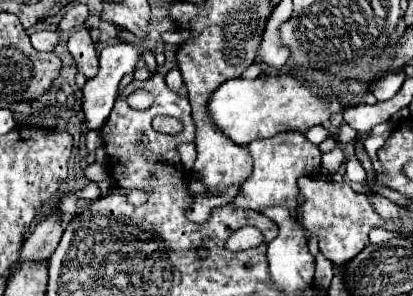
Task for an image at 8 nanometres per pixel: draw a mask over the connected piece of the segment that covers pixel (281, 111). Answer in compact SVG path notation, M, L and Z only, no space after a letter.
M293 77L267 79L229 79L219 85L207 101L207 115L213 125L233 143L247 147L261 137L273 137L283 131L305 133L313 125L329 119L329 107L311 89Z

